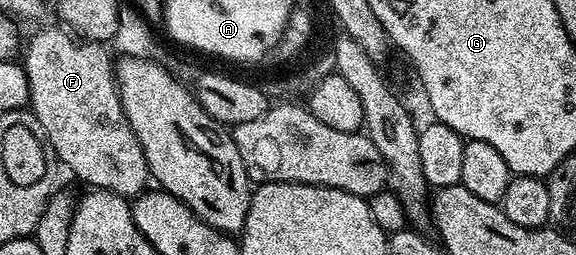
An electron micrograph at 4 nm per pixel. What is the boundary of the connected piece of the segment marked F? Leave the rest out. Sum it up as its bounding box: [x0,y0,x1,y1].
[23,26,151,199]

